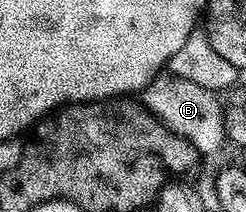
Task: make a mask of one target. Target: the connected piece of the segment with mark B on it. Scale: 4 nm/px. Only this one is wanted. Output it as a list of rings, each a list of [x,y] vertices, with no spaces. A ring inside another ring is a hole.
[[[165,71],[156,76],[143,90],[141,99],[155,117],[163,121],[175,134],[193,143],[201,155],[213,153],[226,142],[224,135],[224,106],[212,90],[192,83],[189,79]]]

